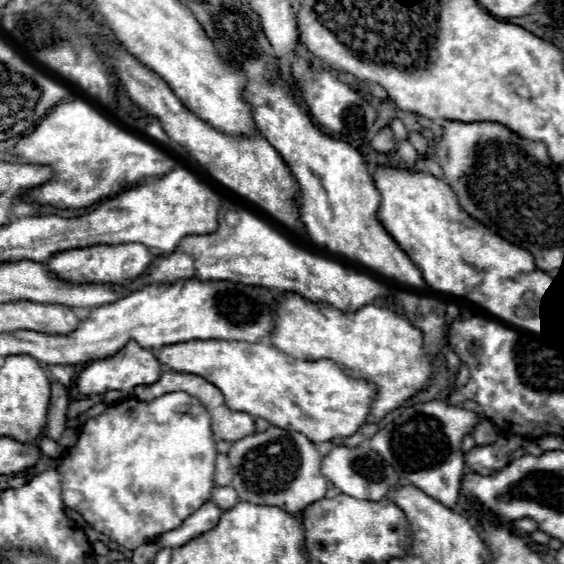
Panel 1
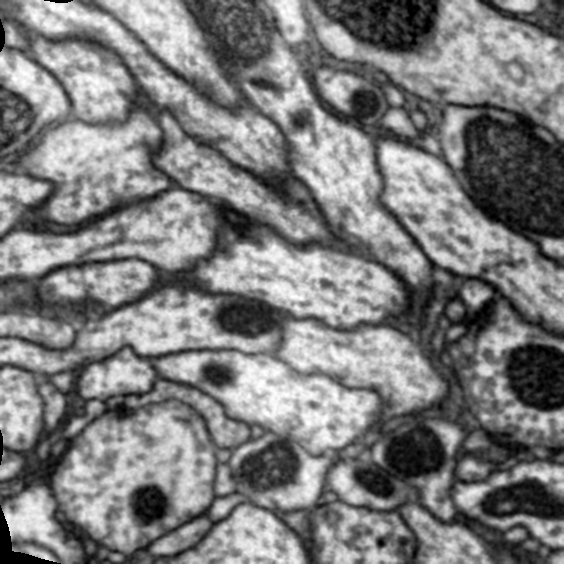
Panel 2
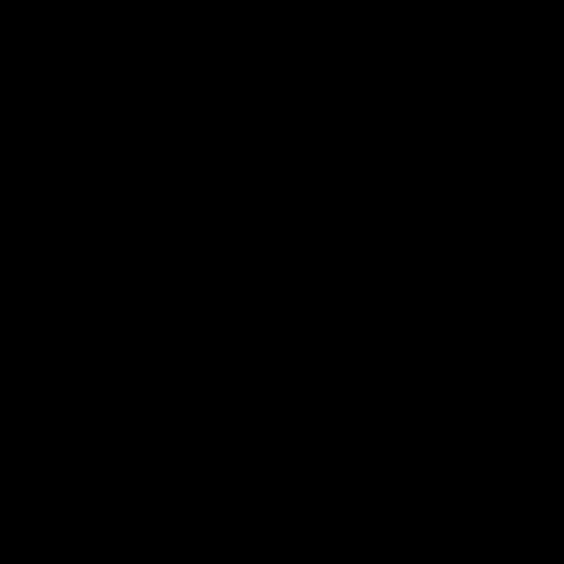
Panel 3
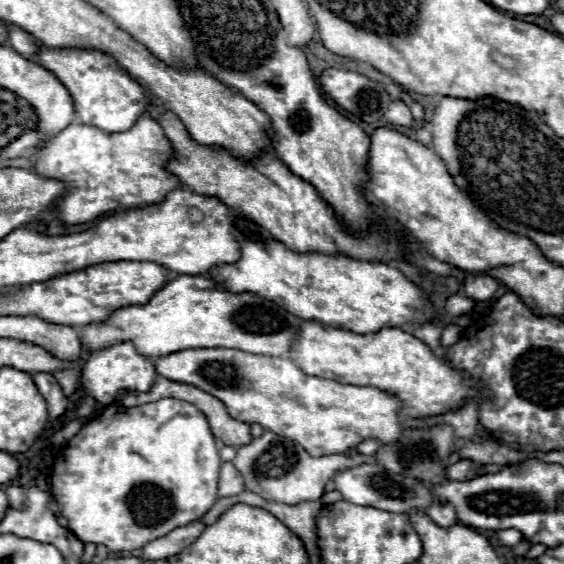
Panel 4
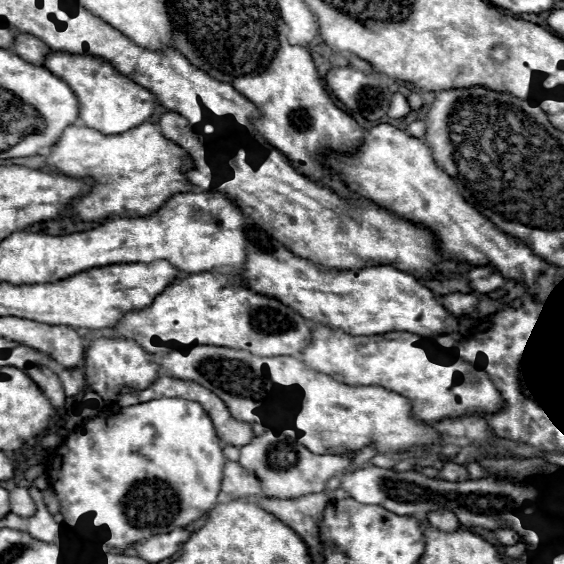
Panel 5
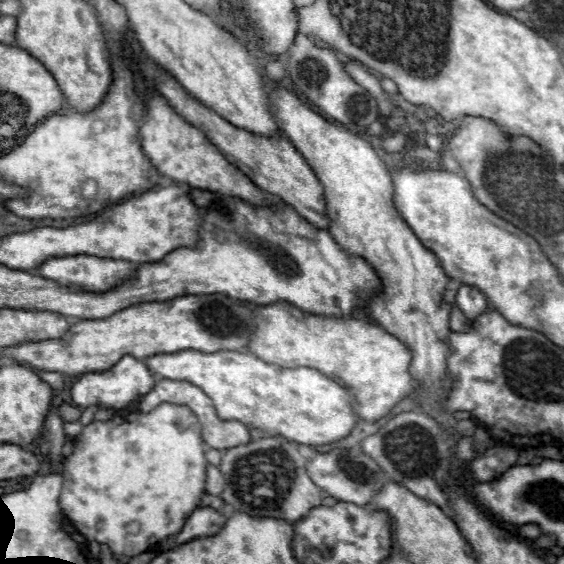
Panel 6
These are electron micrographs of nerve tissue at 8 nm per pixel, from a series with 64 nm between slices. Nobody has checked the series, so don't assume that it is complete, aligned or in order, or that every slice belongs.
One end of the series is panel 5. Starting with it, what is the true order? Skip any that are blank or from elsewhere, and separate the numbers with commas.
5, 4, 2, 1, 6

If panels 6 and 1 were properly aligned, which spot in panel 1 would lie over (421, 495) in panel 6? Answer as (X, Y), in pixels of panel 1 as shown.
(425, 488)

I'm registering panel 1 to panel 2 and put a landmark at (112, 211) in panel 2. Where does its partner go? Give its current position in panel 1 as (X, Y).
(121, 195)

